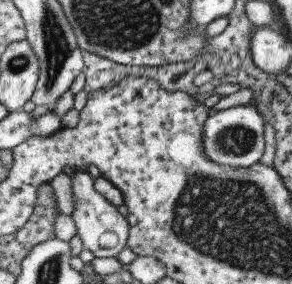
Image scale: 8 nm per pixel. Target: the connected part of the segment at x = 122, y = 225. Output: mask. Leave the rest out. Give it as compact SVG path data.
M77 171L71 176L75 194L75 212L71 216L77 227L77 236L81 238L84 248L93 252L97 258L113 258L128 248L128 219L119 213L117 207L109 205L94 188L94 179L89 173Z

